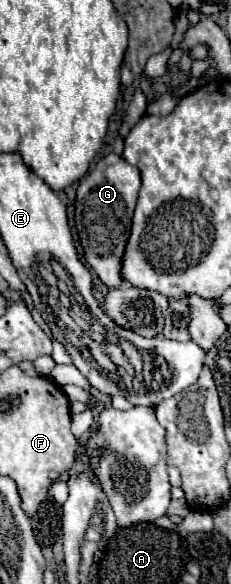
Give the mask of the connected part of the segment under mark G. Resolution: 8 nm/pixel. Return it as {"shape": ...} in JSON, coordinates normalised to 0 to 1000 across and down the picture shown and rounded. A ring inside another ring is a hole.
{"shape":[[[455,265],[403,293],[385,293],[333,320],[325,341],[325,392],[342,416],[359,423],[359,440],[377,457],[429,474],[463,491],[515,491],[541,485],[524,467],[532,433],[567,399],[567,375],[593,348],[593,330],[610,320],[610,300],[593,286],[541,279],[515,265]]]}

